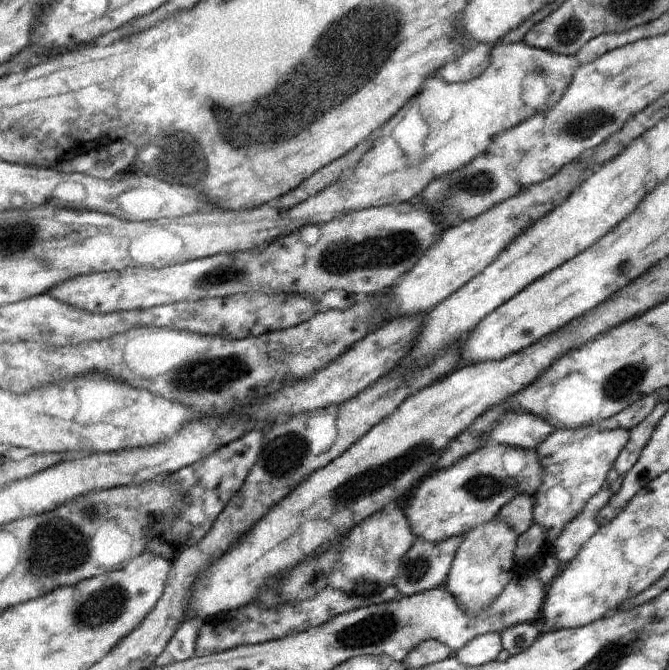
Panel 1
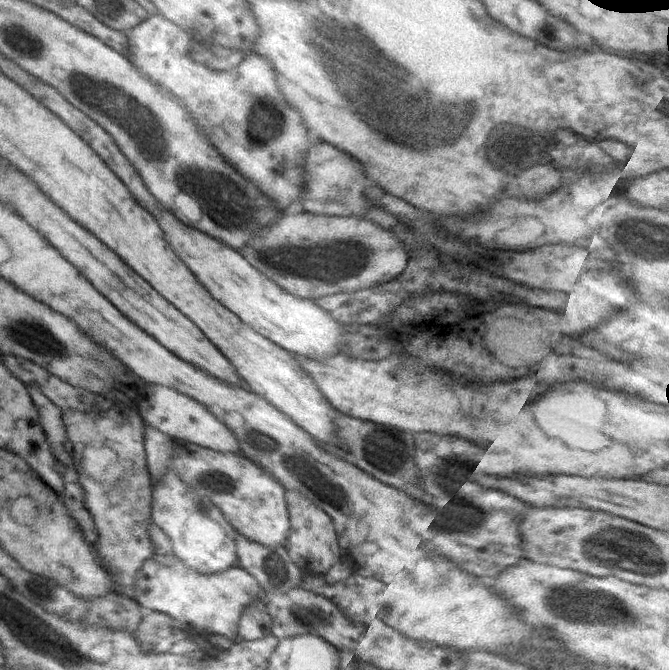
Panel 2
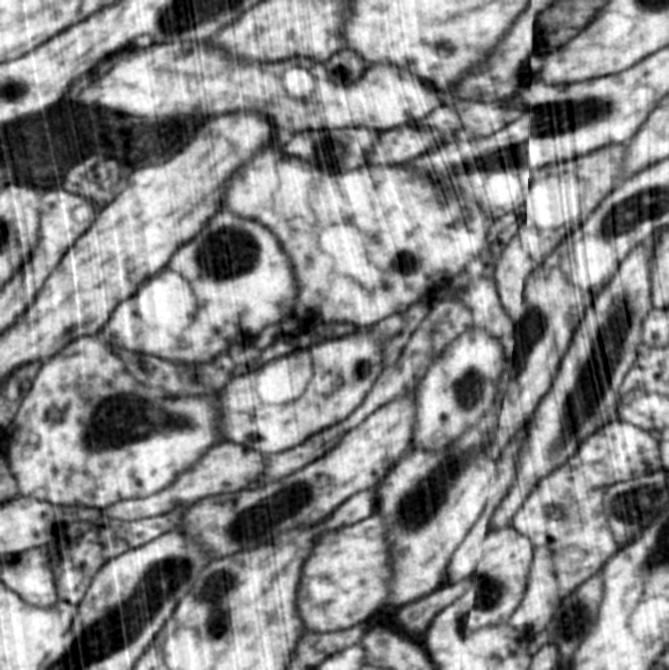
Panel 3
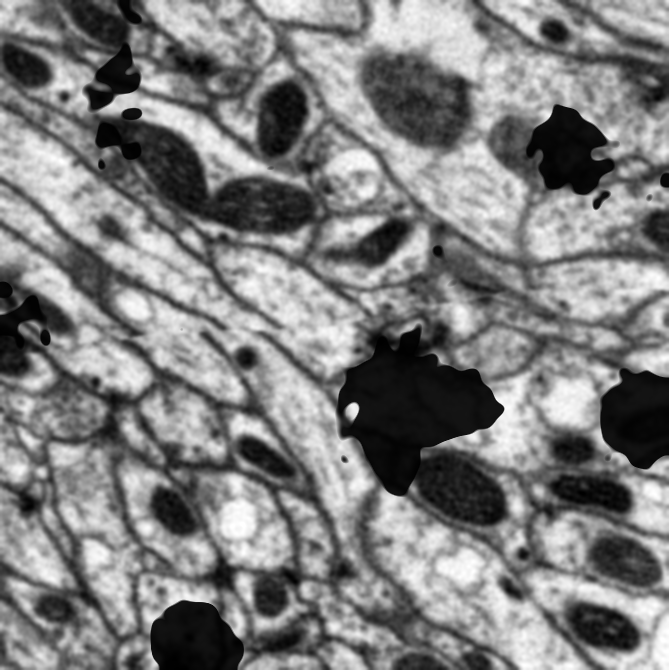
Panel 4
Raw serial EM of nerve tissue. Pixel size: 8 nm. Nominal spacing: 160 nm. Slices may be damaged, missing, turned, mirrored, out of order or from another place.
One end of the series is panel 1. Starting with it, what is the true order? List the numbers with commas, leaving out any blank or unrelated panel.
1, 2, 4, 3

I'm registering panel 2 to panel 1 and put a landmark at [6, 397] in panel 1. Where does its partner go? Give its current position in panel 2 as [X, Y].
[665, 418]

